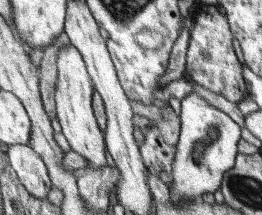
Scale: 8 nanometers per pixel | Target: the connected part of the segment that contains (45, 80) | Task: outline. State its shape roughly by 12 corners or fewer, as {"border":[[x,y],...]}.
{"border":[[61,35],[43,51],[39,63],[45,110],[58,118],[56,84],[59,53],[72,40]]}

